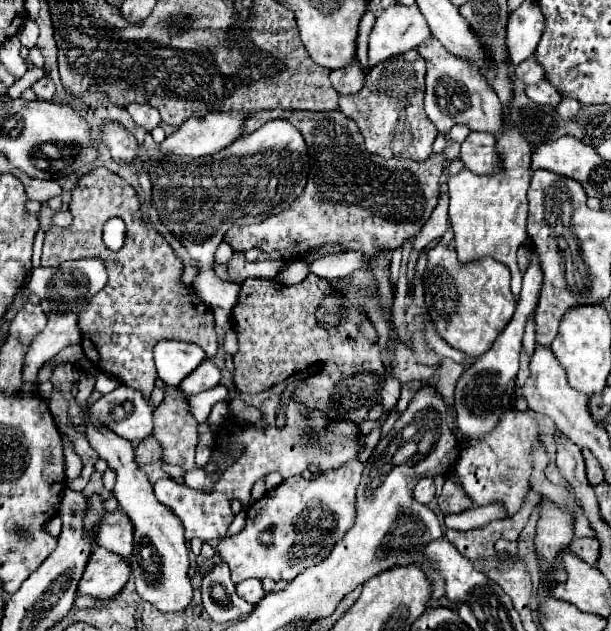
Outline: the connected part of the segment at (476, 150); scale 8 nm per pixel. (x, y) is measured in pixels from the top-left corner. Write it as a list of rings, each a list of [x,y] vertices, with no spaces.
[[[470,133],[462,143],[460,159],[466,169],[478,175],[498,173],[500,161],[496,157],[496,137],[492,133]]]

